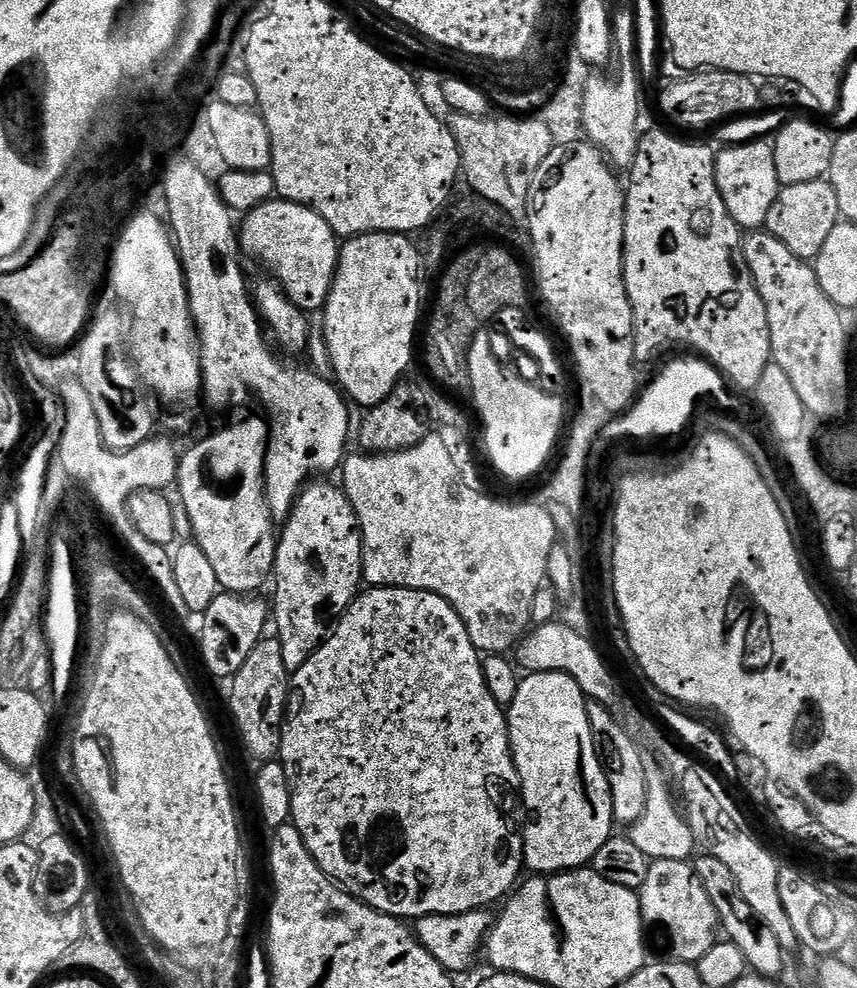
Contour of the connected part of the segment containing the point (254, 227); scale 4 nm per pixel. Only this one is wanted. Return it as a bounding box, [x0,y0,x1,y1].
[238,198,341,314]

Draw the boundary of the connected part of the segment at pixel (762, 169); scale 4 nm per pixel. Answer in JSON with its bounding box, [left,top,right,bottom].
[716,139,782,230]

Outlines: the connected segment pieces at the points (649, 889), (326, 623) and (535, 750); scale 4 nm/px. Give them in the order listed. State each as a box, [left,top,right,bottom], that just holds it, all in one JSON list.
[[638,861,720,966],[272,484,364,674],[507,672,614,876]]

